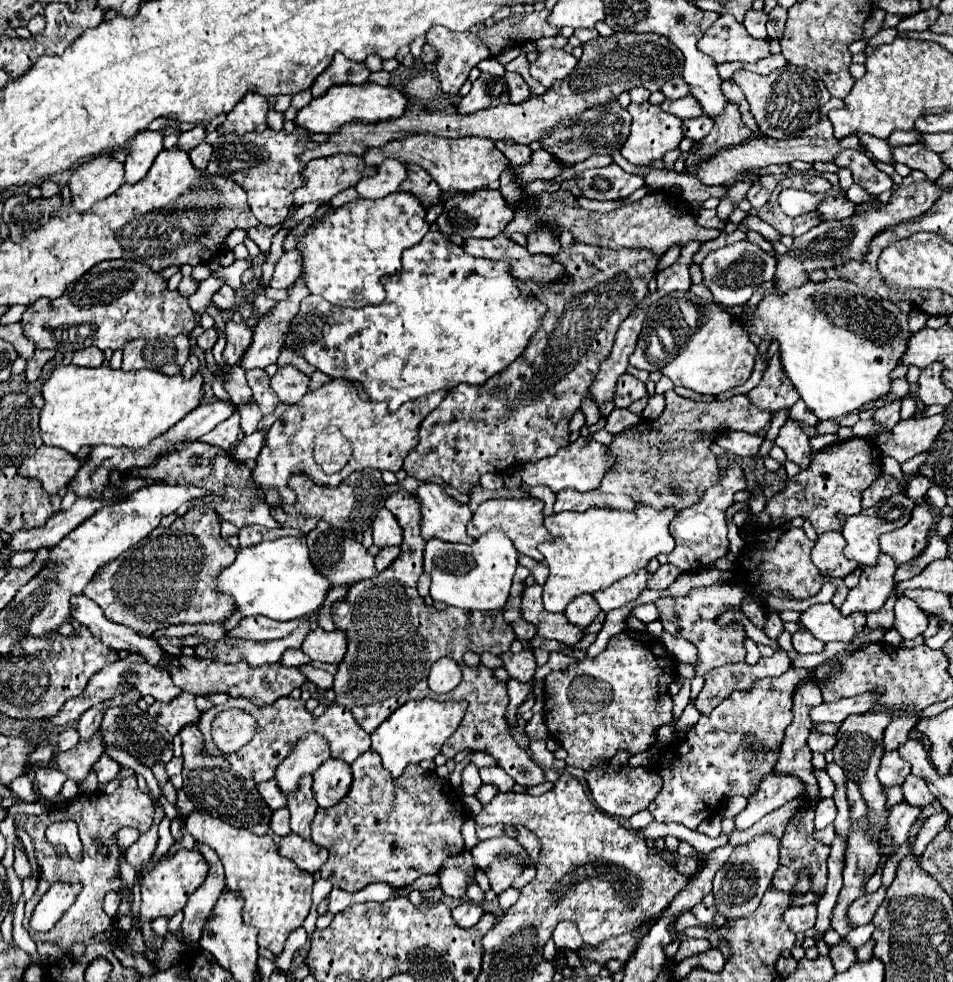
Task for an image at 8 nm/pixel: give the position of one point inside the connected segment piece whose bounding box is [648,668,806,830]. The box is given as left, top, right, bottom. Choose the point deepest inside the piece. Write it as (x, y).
(728, 753)

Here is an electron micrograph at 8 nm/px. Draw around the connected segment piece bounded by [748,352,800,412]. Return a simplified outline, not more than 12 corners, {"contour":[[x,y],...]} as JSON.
{"contour":[[778,352],[748,392],[758,408],[776,412],[800,400],[782,372]]}

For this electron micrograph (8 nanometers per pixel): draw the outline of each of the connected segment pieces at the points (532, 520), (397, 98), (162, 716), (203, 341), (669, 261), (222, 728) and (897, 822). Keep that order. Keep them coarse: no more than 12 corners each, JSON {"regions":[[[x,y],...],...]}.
{"regions":[[[538,498],[482,502],[468,522],[478,538],[498,526],[538,562],[550,540]],[[374,82],[332,86],[298,112],[296,126],[336,132],[384,122],[410,102]],[[194,694],[154,702],[148,714],[176,736],[186,724],[198,724],[202,712]],[[216,328],[204,330],[198,336],[198,346],[202,350],[212,350],[218,340]],[[673,246],[662,256],[653,277],[674,264],[681,246]],[[226,710],[212,724],[214,744],[236,752],[256,732],[244,710]],[[900,802],[890,808],[888,836],[896,848],[908,832],[920,808]]]}

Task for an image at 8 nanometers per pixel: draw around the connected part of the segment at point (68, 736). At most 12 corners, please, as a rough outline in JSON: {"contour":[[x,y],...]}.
{"contour":[[68,726],[58,736],[58,750],[66,752],[78,744],[78,730]]}

